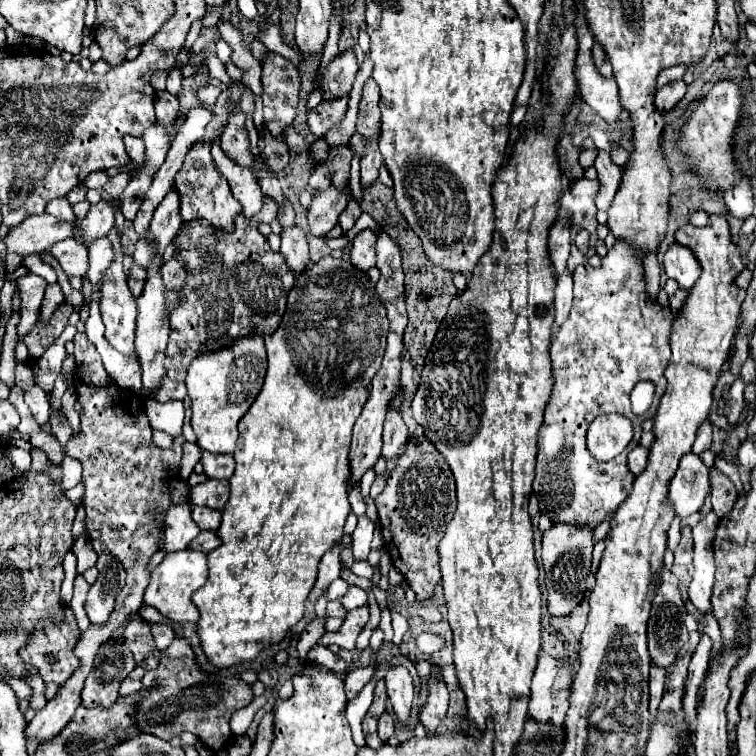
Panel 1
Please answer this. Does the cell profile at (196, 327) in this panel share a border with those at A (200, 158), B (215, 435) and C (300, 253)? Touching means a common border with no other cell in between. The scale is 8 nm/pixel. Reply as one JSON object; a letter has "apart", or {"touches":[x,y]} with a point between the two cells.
{"A":{"touches":[214,226]},"B":{"touches":[218,350]},"C":{"touches":[286,264]}}

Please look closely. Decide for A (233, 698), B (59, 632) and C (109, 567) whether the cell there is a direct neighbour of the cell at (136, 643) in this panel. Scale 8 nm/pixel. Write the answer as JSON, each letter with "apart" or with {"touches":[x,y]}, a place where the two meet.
{"A":{"touches":[158,664]},"B":"apart","C":"apart"}

